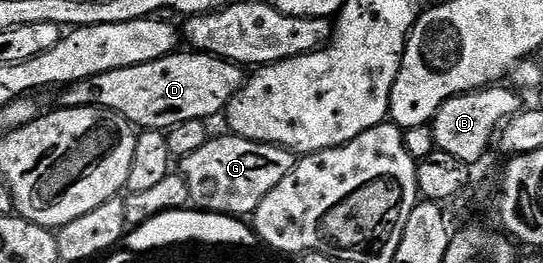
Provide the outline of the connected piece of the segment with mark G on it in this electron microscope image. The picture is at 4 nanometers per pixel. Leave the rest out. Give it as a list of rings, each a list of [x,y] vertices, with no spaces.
[[[236,135],[210,137],[195,155],[181,162],[180,176],[189,188],[189,200],[194,206],[207,207],[208,212],[226,215],[252,215],[271,191],[293,170],[295,157],[290,150],[265,141],[248,141]]]

